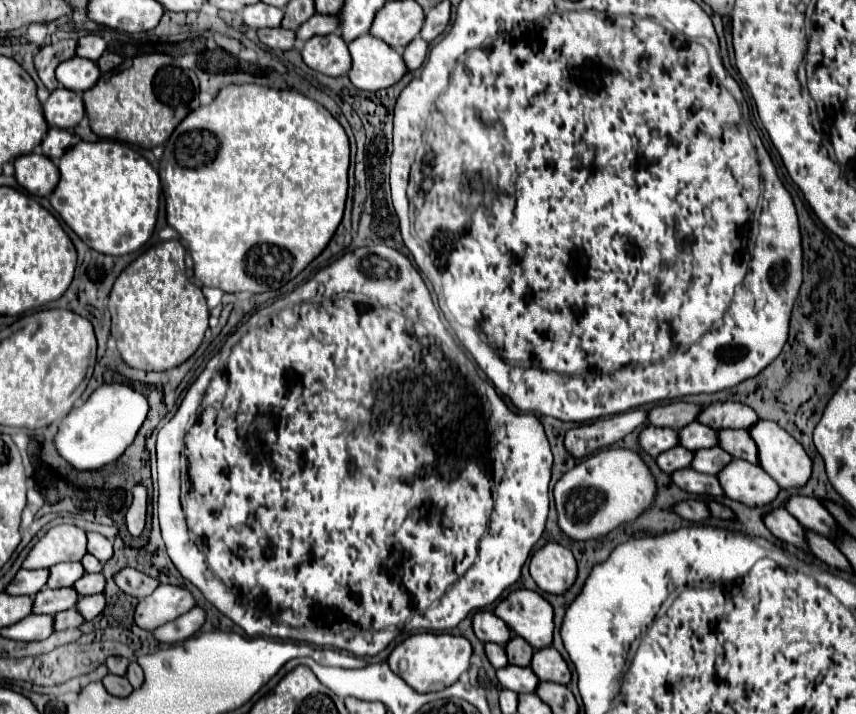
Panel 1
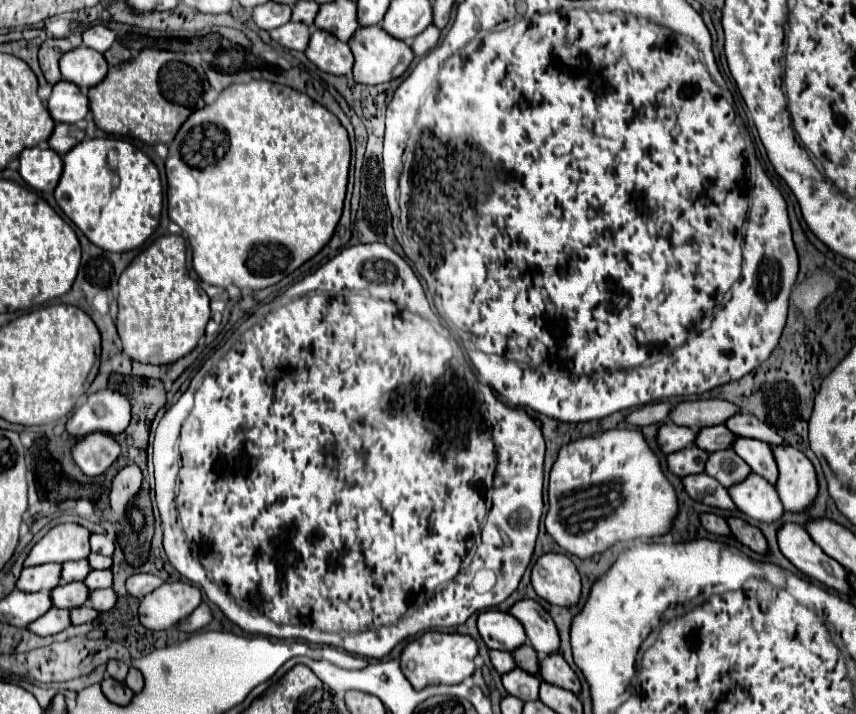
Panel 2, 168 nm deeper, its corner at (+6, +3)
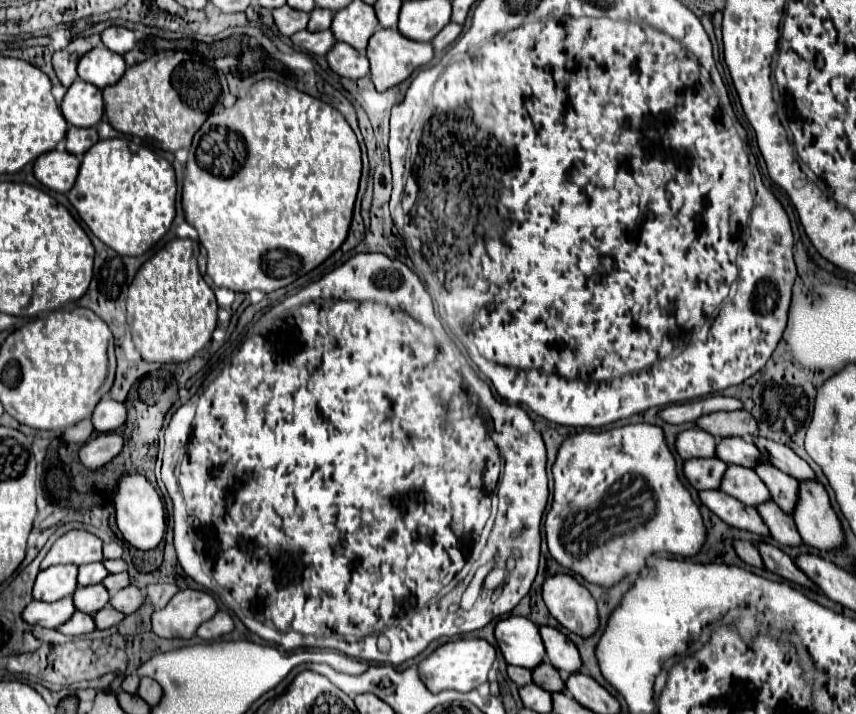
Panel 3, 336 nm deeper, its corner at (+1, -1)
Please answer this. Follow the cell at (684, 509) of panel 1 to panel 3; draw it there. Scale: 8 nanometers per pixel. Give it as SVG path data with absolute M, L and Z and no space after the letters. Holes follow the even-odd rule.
M737 540L735 542L735 548L737 548L737 554L741 556L741 560L749 566L755 566L755 568L765 568L763 560L761 560L761 554L759 550L751 544L751 542L743 542L743 540Z

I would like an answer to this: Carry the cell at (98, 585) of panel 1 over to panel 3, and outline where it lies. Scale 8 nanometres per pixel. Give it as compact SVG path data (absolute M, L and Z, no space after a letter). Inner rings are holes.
M123 572L123 574L109 574L109 578L103 580L103 586L109 590L109 594L115 594L123 588L129 586L129 574Z

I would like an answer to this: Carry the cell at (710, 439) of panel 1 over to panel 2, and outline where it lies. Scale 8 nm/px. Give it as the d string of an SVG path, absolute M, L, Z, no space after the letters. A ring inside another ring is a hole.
M706 426L704 430L698 430L696 432L696 446L702 448L702 450L708 450L708 452L714 452L714 450L724 450L724 448L730 448L732 442L734 442L734 434L724 426Z

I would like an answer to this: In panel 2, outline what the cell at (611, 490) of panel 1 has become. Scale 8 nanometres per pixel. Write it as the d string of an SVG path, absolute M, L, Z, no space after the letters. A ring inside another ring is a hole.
M608 430L600 436L580 438L568 446L562 446L550 472L546 530L566 552L576 554L578 558L590 558L604 552L618 540L626 542L642 536L660 536L670 530L676 510L678 504L672 484L662 474L660 462L646 444L644 436L634 430Z

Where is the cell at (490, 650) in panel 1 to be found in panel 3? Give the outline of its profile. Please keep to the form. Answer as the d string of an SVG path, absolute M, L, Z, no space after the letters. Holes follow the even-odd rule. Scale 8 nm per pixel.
M509 666L509 668L507 668L507 674L509 674L509 678L511 678L517 686L527 686L527 684L531 684L531 682L533 682L531 670L527 670L527 668Z

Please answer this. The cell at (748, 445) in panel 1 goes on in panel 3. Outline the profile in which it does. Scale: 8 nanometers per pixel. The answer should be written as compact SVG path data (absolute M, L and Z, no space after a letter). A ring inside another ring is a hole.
M761 464L755 468L755 472L759 474L761 480L765 480L765 486L769 488L773 502L789 516L793 516L793 510L797 506L797 490L799 490L799 482L795 482L795 478L791 478L789 474L777 470L773 464Z

